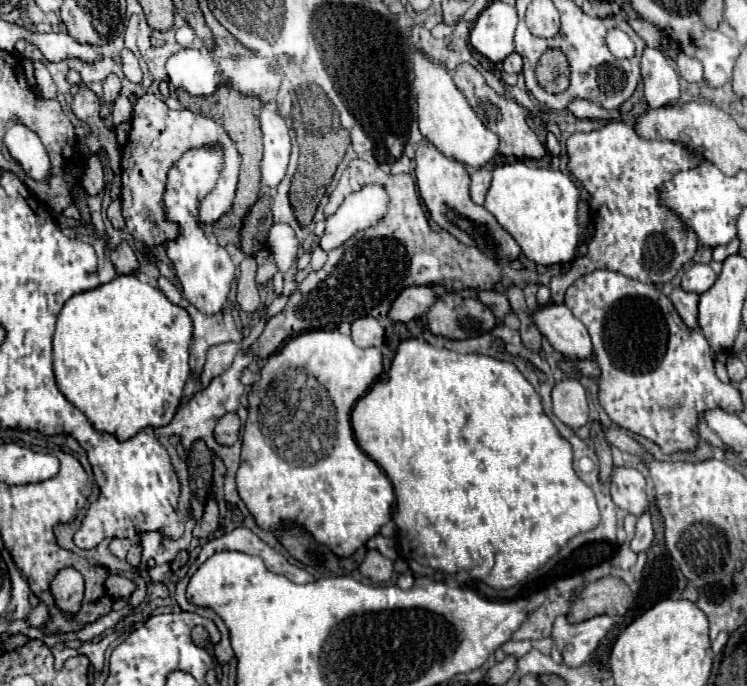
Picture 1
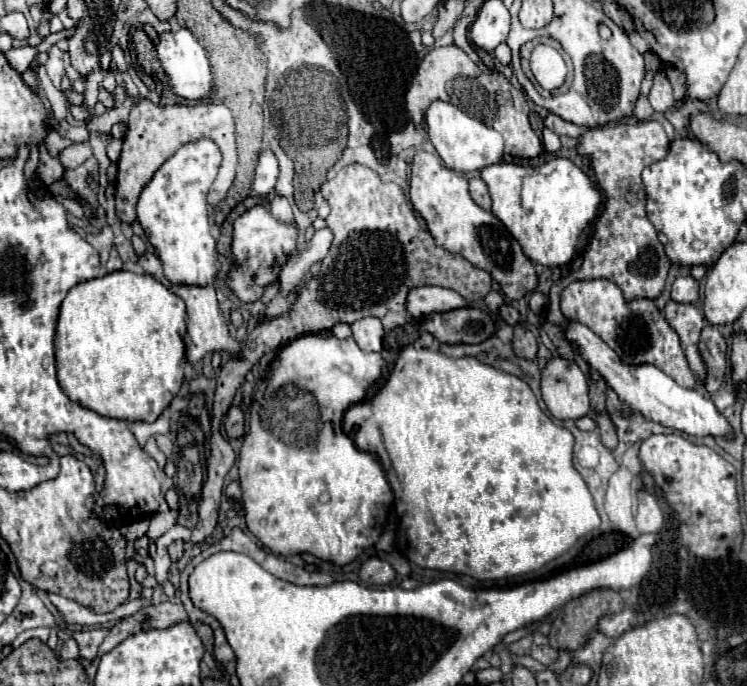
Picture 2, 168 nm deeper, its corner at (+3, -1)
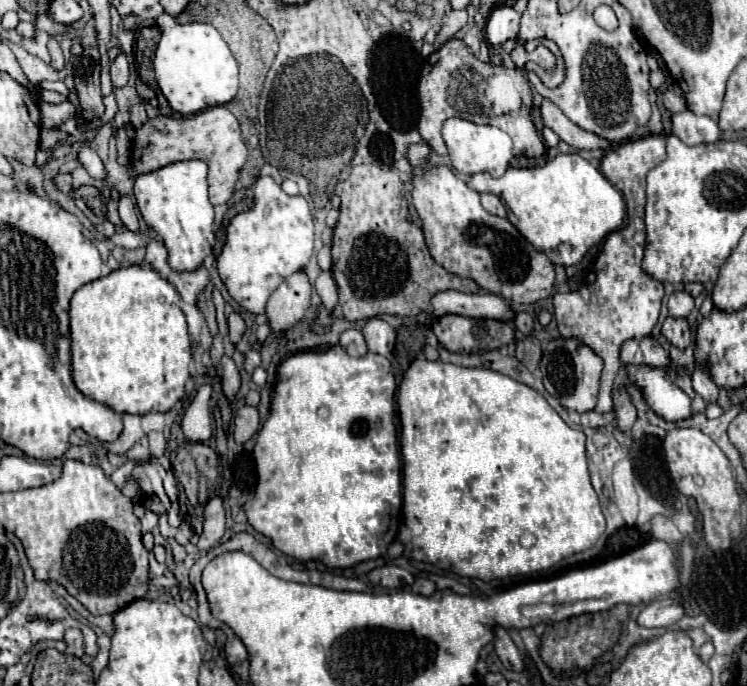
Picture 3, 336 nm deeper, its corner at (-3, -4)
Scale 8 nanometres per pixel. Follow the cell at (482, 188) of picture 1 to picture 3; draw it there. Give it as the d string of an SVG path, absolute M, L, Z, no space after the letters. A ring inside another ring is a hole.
M483 194L483 196L481 196L481 204L483 204L483 208L485 208L487 212L491 212L491 214L495 214L495 216L501 216L501 218L507 218L507 208L505 208L505 204L503 204L497 196L493 196L493 194Z

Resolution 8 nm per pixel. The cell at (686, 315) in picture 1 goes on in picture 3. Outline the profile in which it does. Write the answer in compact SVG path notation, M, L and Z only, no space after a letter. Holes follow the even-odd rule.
M667 318L661 326L661 334L675 348L687 348L691 344L691 330L685 318Z

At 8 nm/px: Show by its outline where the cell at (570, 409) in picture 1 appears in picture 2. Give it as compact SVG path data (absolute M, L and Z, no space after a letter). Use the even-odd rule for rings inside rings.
M549 359L541 375L543 401L555 419L581 419L589 415L589 387L581 369L567 359Z

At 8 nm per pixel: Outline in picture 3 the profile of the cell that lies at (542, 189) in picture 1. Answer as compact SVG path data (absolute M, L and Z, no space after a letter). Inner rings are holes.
M557 154L545 166L509 168L501 178L473 174L467 186L479 194L493 192L505 204L509 222L553 264L573 266L609 232L623 226L625 200L621 192L579 154Z

